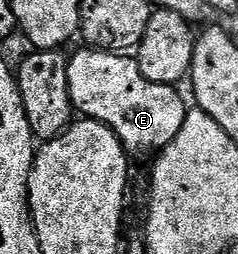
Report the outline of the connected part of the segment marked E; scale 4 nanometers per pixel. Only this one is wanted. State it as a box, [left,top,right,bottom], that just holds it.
[67,47,190,156]

